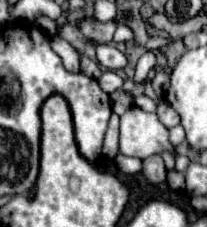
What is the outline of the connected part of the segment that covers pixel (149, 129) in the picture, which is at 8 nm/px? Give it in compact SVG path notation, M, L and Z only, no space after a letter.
M132 106L120 116L120 152L144 160L152 154L174 154L174 146L168 140L168 128L156 114Z

